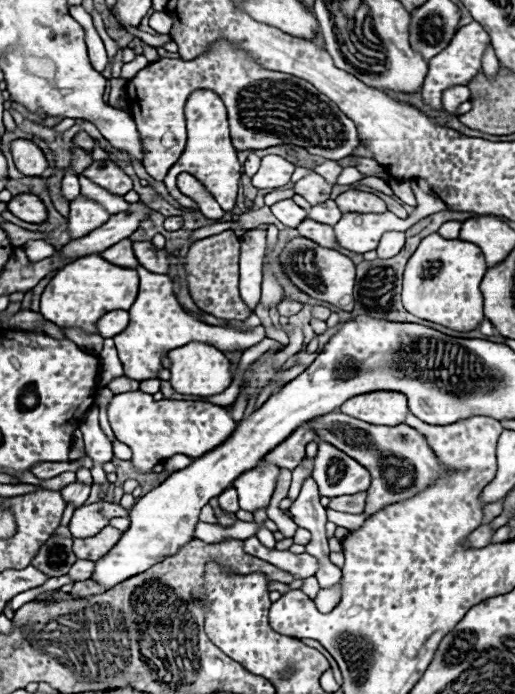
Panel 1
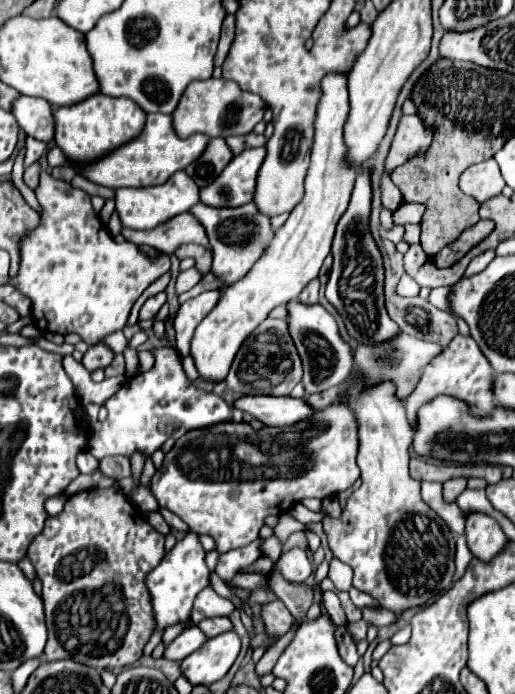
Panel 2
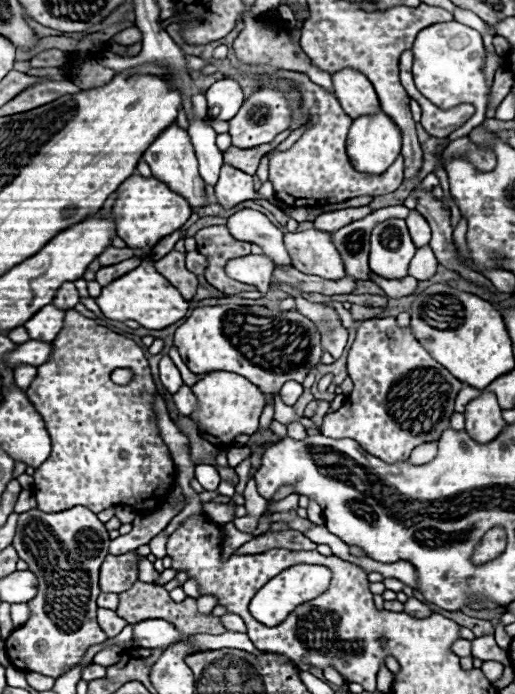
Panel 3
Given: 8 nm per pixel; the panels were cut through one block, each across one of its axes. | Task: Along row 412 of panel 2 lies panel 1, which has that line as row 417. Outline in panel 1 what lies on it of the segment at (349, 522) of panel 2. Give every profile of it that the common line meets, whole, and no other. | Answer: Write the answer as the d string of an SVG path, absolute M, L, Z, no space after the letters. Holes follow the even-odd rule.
M370 392L350 398L340 406L340 412L376 426L404 424L408 414L406 396L398 392Z

